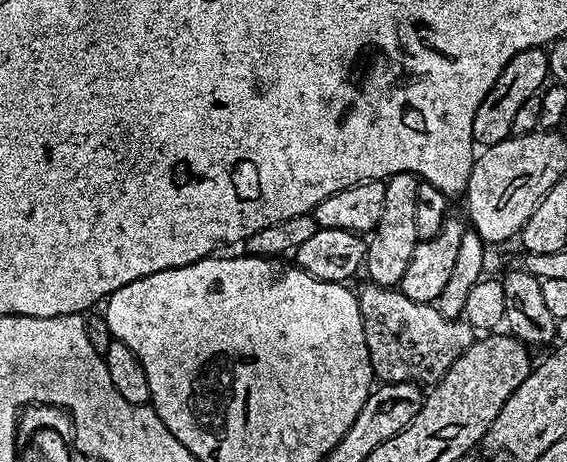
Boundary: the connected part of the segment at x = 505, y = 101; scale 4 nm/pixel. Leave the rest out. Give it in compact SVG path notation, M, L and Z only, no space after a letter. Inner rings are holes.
M531 46L518 52L514 60L502 68L502 76L494 80L494 88L486 92L486 100L482 100L478 112L474 112L473 143L477 147L487 148L513 137L515 114L522 109L522 104L526 104L526 100L537 97L545 89L549 78L547 49Z

